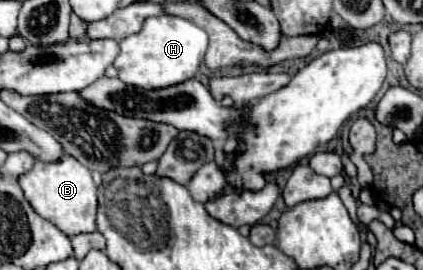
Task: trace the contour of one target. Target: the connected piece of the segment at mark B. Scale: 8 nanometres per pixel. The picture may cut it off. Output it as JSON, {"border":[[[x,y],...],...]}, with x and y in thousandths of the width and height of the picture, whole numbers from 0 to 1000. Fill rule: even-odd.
{"border":[[[149,581],[139,604],[97,604],[87,596],[73,633],[50,648],[50,700],[73,752],[73,767],[130,841],[139,841],[158,878],[191,863],[229,856],[225,789],[229,789],[229,685],[220,678],[215,633],[191,611],[177,581]]]}

